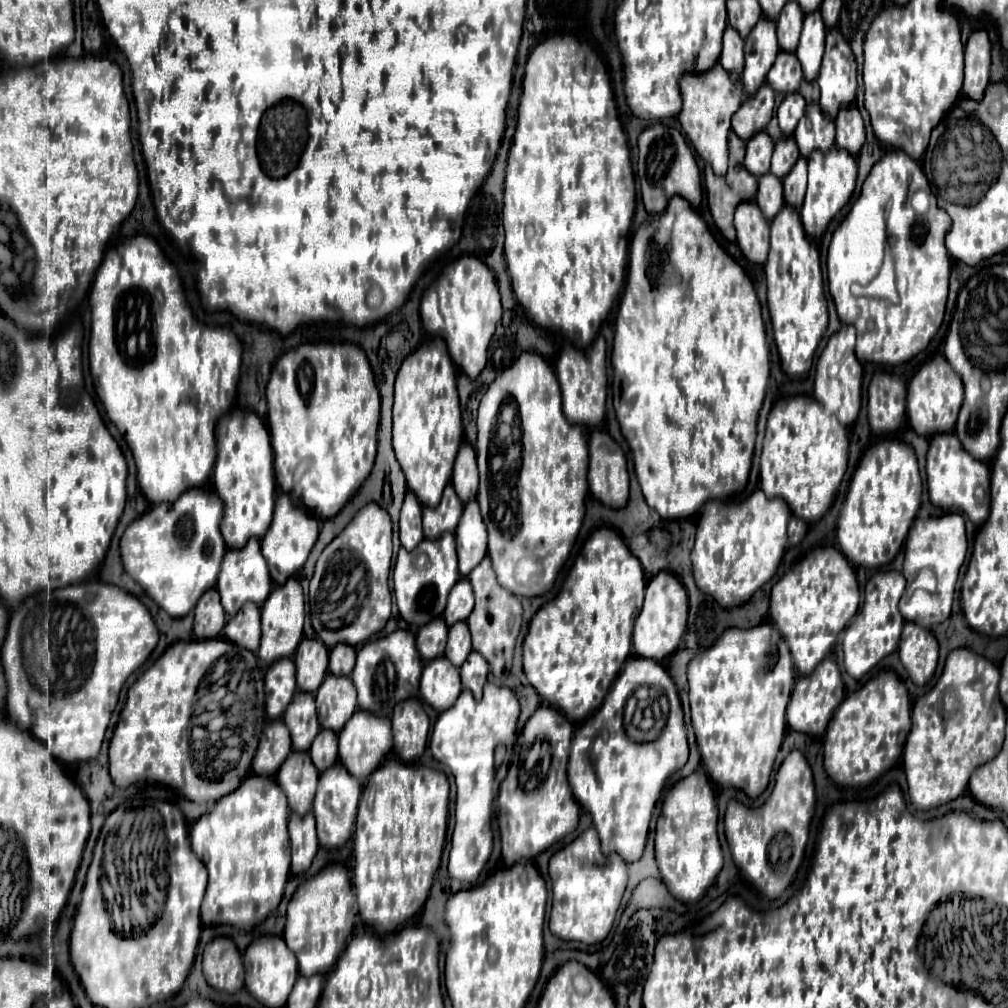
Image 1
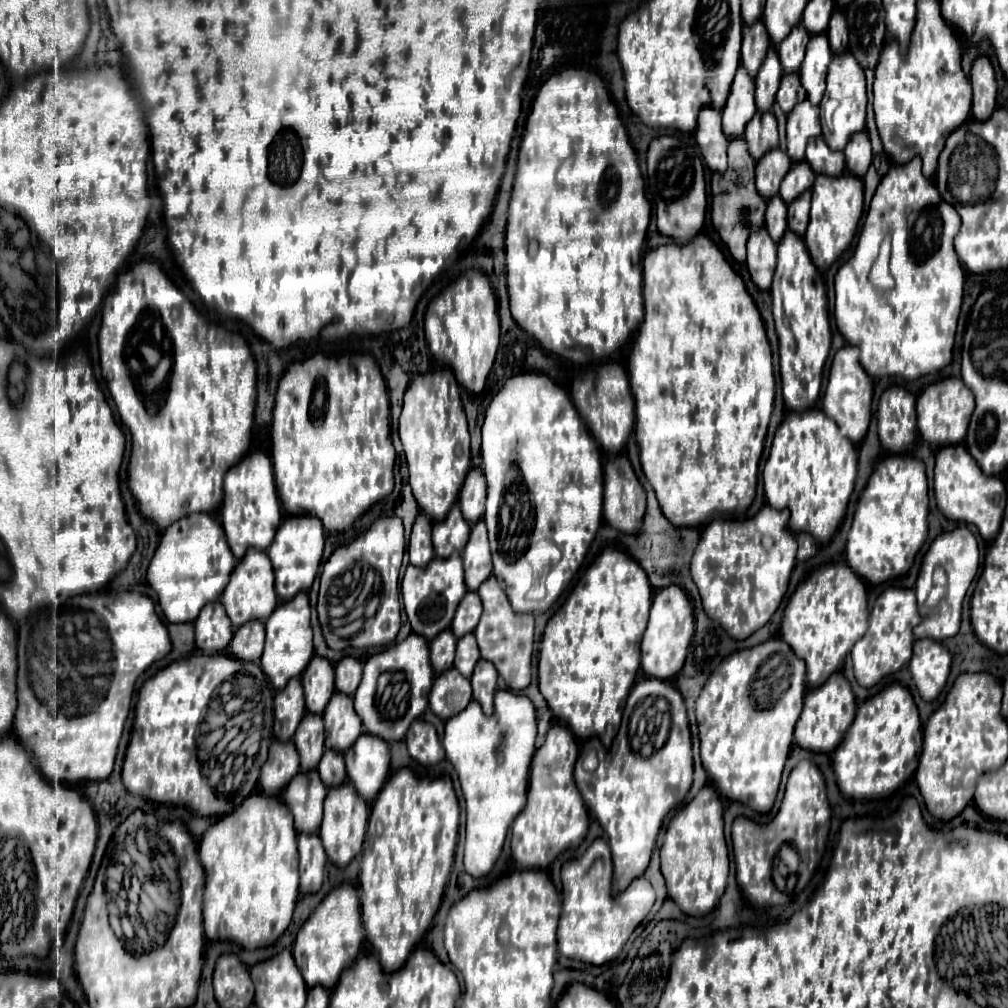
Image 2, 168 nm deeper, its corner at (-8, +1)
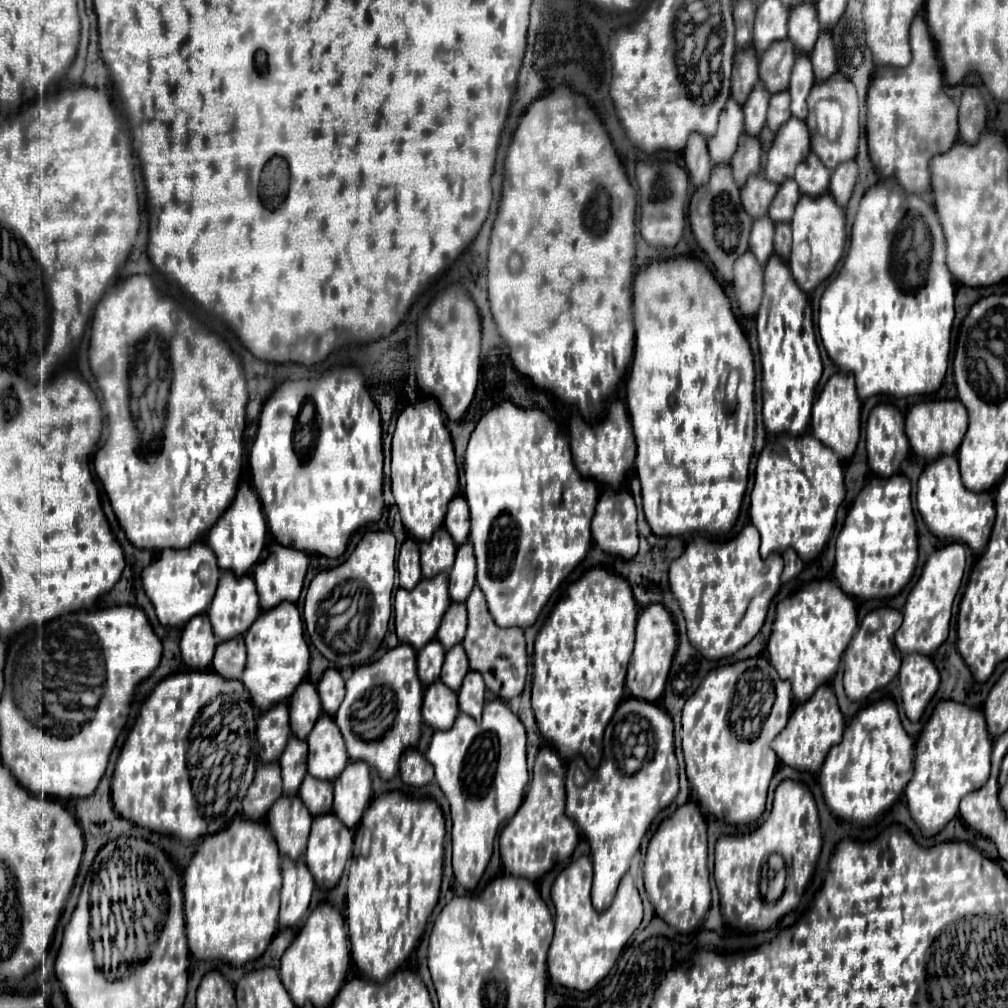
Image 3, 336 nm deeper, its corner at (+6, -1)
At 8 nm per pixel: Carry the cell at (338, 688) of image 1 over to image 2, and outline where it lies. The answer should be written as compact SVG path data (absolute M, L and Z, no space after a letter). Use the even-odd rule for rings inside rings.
M334 694L324 712L326 728L326 748L332 748L338 754L344 754L362 734L362 722L354 714L354 702L346 694Z

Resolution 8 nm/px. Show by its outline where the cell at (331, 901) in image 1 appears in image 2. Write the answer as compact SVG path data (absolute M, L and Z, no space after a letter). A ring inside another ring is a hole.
M342 884L320 902L314 914L300 928L292 946L296 966L302 972L302 978L308 984L308 988L322 986L326 990L332 990L338 984L340 974L356 962L362 940L364 930L358 910L358 892L352 884Z

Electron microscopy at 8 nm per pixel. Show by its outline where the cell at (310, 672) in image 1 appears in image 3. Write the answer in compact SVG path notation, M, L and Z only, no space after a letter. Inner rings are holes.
M304 680L304 684L296 688L296 696L292 696L292 700L288 702L288 708L290 708L292 734L304 740L312 730L312 724L316 724L316 716L322 714L322 704L316 686L310 680Z

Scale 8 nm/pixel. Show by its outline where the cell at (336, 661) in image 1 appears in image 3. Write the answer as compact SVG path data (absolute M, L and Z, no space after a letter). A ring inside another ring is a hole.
M326 670L322 680L318 682L318 696L322 702L322 710L326 714L336 714L336 708L342 704L344 700L344 676L340 670Z

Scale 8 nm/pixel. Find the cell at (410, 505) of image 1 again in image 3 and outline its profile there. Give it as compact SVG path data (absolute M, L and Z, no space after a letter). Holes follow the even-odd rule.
M406 538L404 544L400 546L398 554L398 576L400 576L400 586L406 590L412 590L420 578L420 552L418 552L418 542L412 538Z

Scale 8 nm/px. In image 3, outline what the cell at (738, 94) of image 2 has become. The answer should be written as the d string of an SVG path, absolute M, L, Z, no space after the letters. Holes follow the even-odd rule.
M730 96L726 100L726 106L720 112L716 136L708 138L708 150L710 150L710 158L714 164L730 162L730 158L736 150L736 144L738 144L738 136L742 132L744 132L742 106Z

